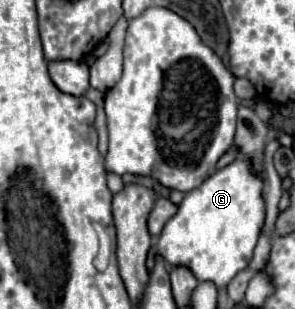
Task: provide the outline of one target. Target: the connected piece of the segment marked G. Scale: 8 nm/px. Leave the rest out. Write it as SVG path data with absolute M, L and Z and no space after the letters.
M244 157L218 169L204 185L186 193L178 213L164 225L158 243L150 249L148 269L154 265L154 255L162 255L170 265L186 265L198 281L214 281L216 287L226 287L252 261L266 219L264 187L264 175L254 173L252 163Z

